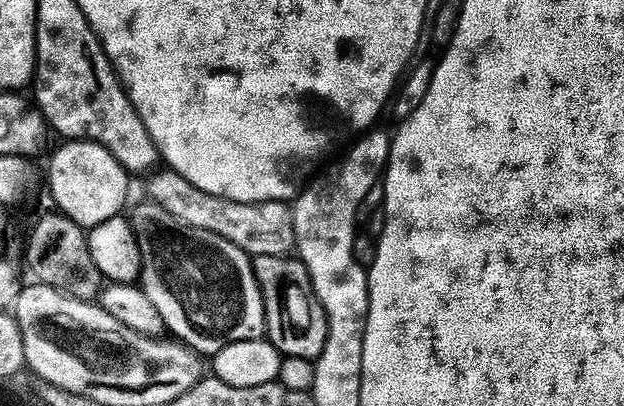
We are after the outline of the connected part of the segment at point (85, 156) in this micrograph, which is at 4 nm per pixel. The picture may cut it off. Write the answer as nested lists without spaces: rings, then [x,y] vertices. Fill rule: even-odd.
[[[67,140],[51,156],[47,164],[47,184],[51,187],[51,196],[62,215],[68,216],[73,222],[77,222],[84,230],[90,230],[109,218],[120,215],[124,211],[123,203],[127,200],[127,180],[129,174],[119,165],[117,158],[109,154],[99,144],[91,140]]]

